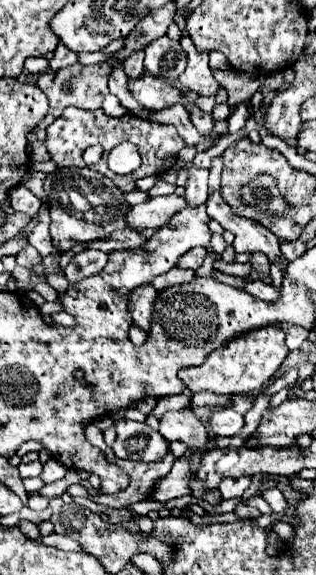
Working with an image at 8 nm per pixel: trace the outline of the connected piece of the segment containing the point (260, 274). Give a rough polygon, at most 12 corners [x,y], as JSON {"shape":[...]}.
{"shape":[[253,253],[251,273],[245,281],[271,283],[269,259],[265,253]]}

